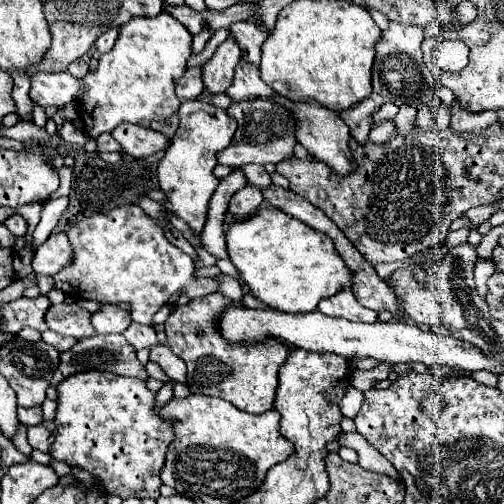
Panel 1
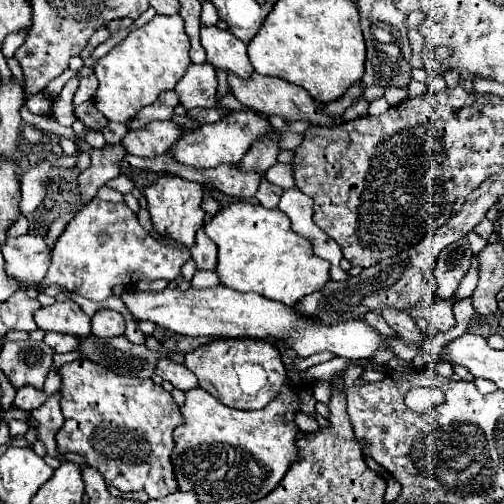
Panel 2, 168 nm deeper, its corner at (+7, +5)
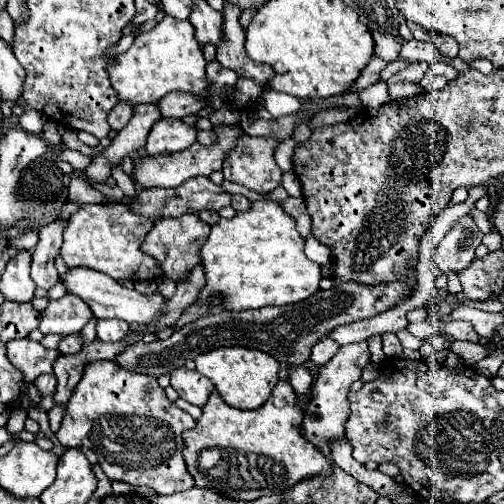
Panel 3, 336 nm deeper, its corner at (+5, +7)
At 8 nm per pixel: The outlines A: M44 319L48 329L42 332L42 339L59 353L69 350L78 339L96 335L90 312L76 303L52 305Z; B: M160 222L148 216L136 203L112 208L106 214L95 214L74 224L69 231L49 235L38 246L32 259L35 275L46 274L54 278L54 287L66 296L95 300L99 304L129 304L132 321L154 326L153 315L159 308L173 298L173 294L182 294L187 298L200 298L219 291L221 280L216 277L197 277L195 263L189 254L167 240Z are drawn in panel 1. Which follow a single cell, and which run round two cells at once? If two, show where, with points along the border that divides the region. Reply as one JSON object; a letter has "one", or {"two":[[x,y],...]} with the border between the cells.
{"A":{"two":[[48,329],[63,333],[77,339]]},"B":{"two":[[67,233],[66,236],[70,241],[73,257],[68,265],[52,276]]}}

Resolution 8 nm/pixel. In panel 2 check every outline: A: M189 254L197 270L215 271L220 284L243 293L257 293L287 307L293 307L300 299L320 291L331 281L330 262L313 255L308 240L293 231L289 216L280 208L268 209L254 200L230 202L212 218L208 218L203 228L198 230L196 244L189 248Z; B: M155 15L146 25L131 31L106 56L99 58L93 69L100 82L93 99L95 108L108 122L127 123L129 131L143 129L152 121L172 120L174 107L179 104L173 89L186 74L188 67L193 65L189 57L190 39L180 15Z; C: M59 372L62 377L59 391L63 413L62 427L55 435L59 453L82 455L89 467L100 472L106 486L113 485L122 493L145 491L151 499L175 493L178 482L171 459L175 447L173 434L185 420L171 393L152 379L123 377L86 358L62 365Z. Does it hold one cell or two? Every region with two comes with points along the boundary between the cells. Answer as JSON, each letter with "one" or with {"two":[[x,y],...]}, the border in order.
{"A":{"two":[[203,228],[203,232],[214,243],[216,248],[215,270]]},"B":{"two":[[172,90],[164,90],[153,102],[141,108],[127,124]]},"C":"one"}

